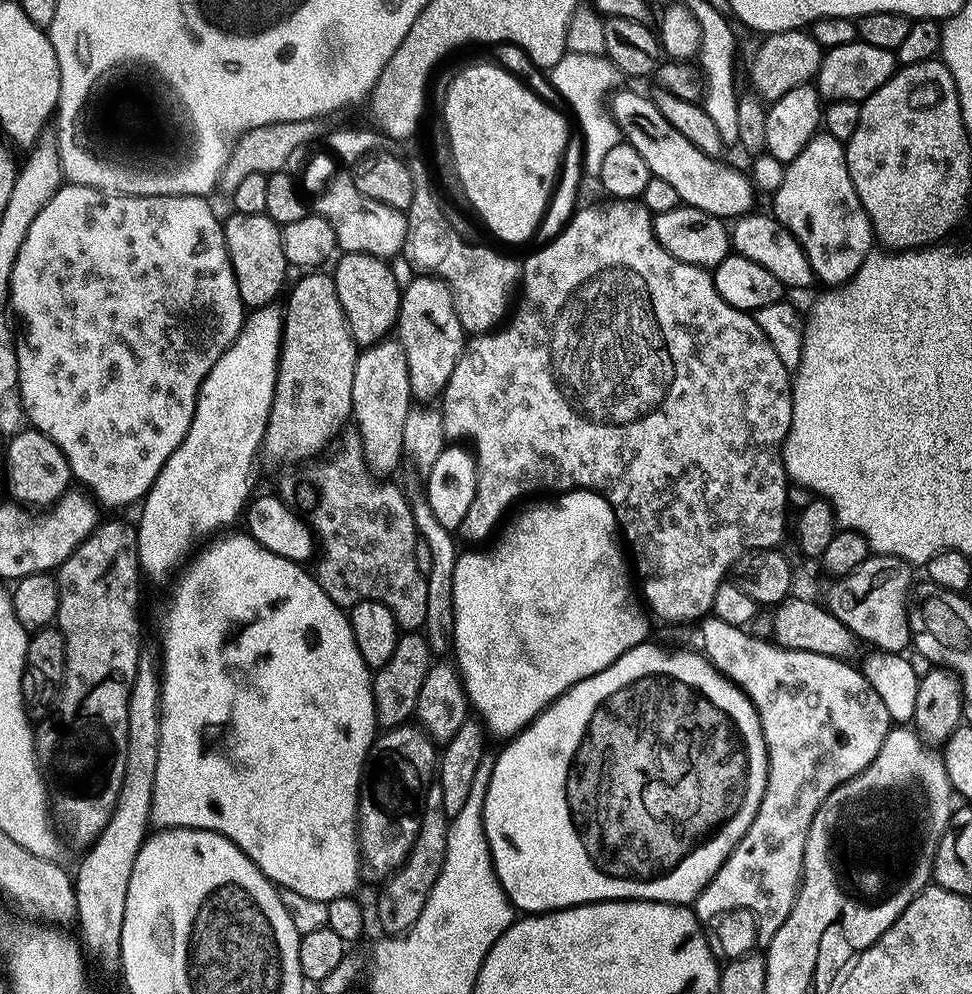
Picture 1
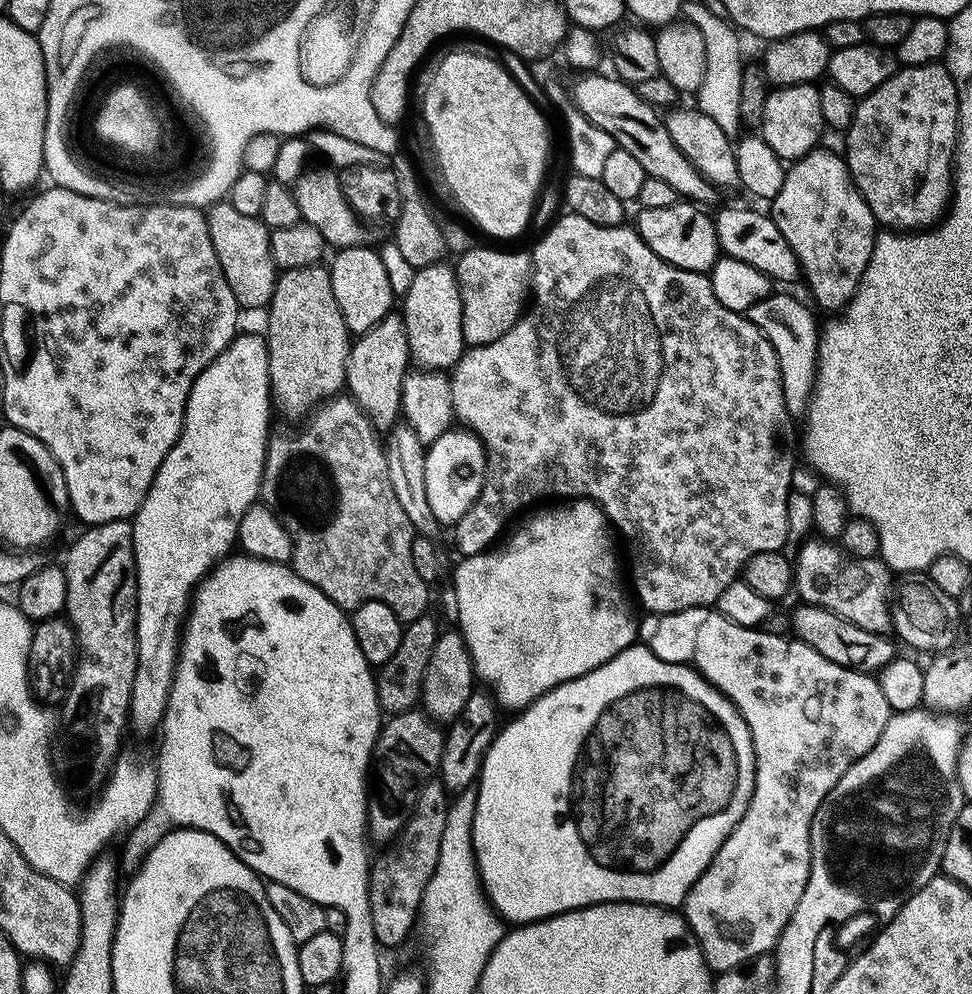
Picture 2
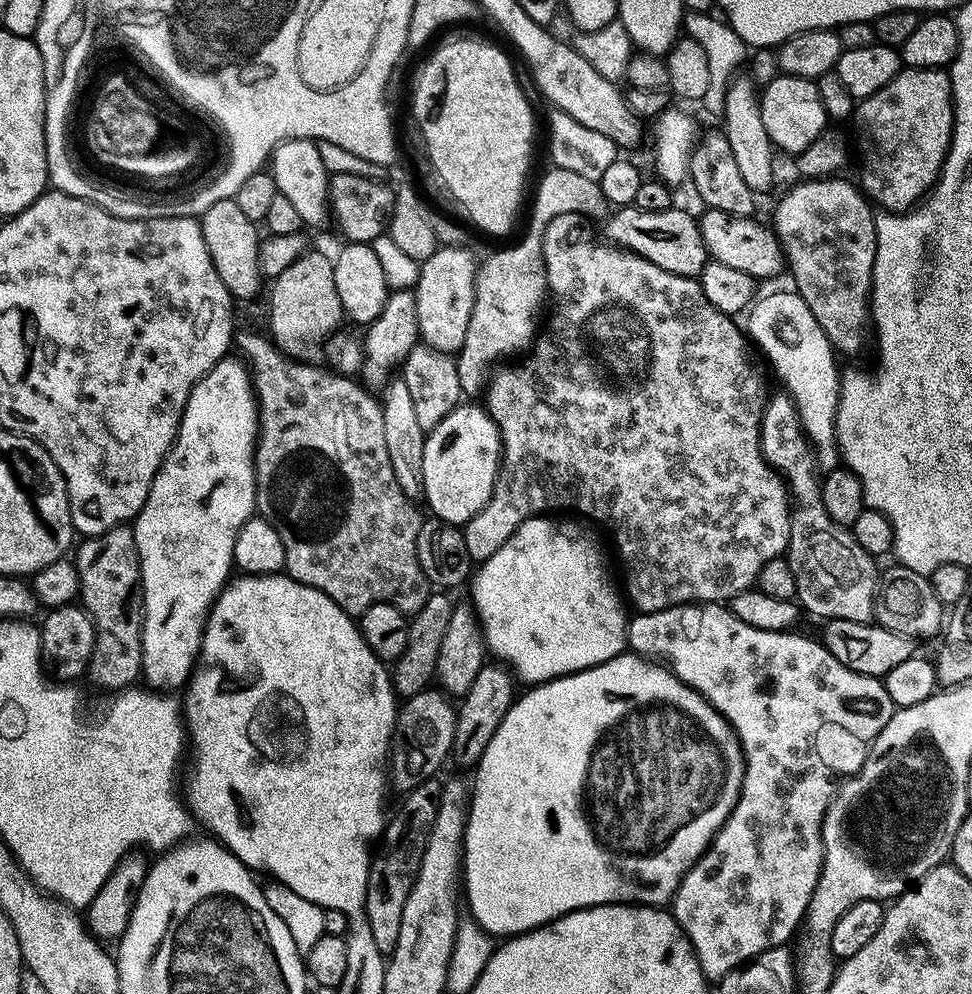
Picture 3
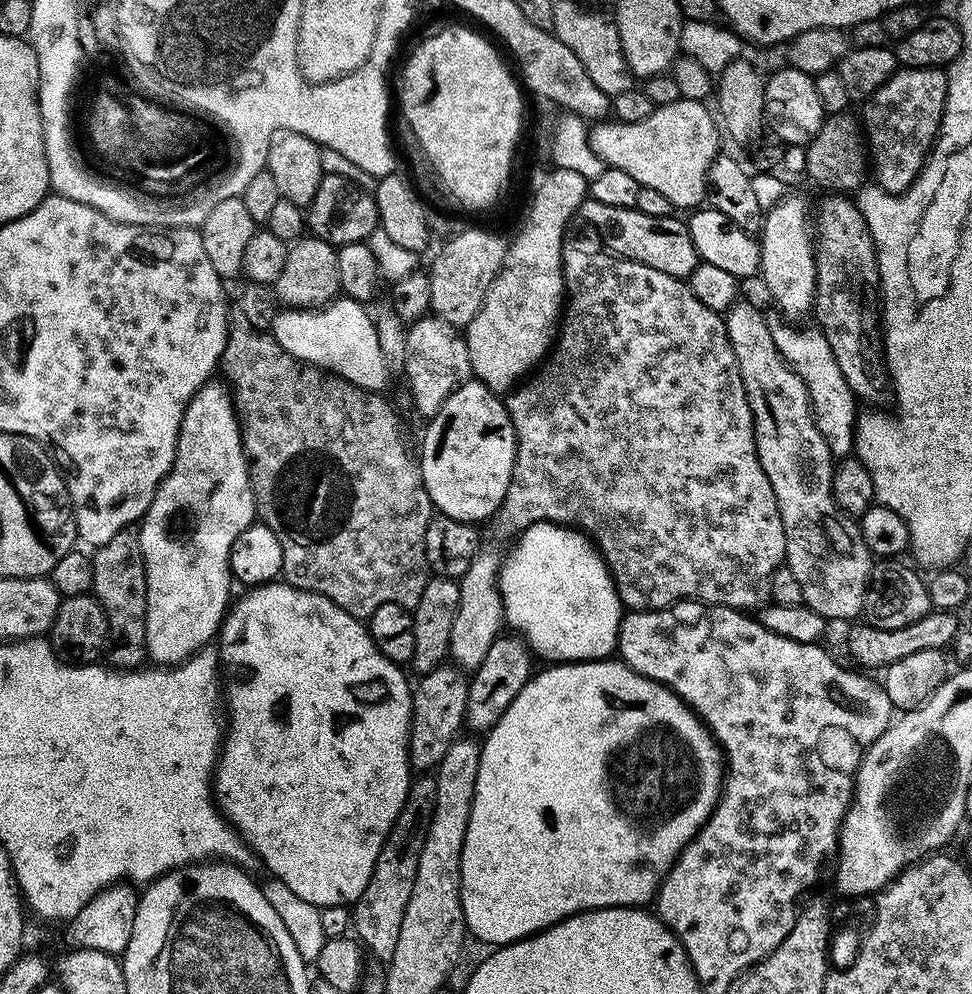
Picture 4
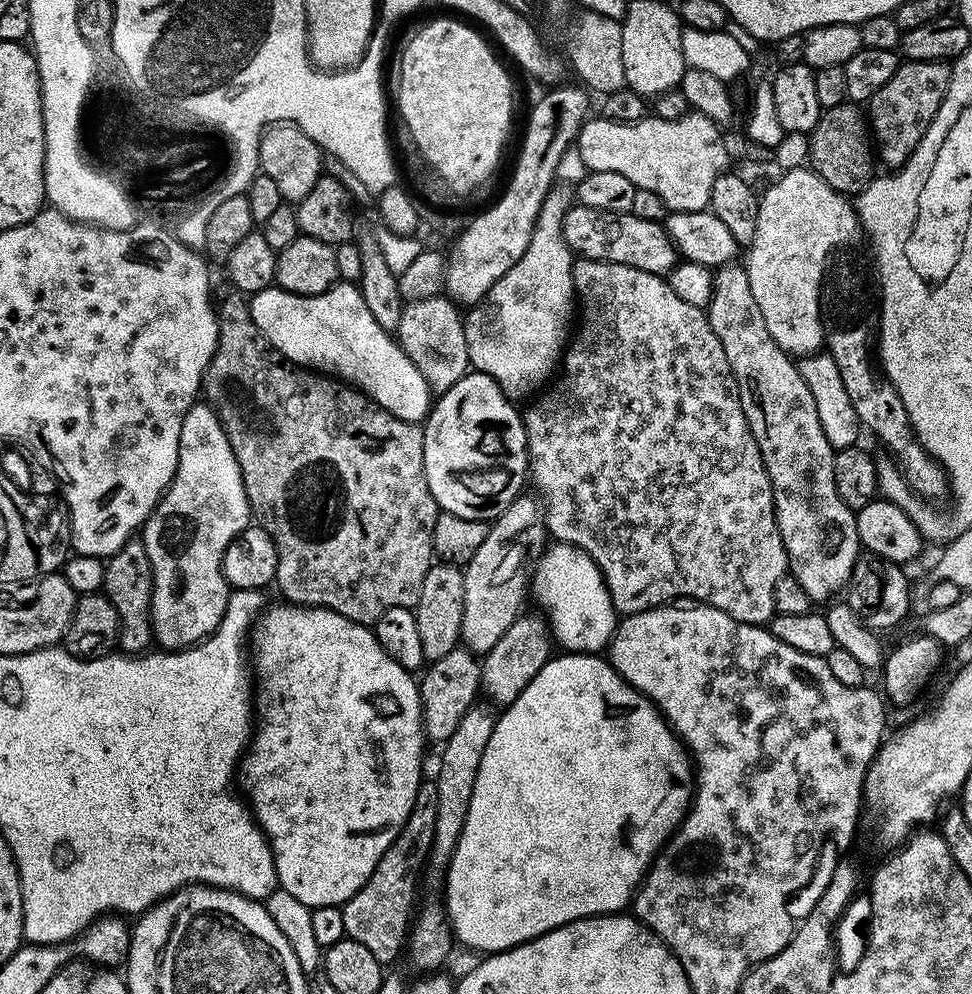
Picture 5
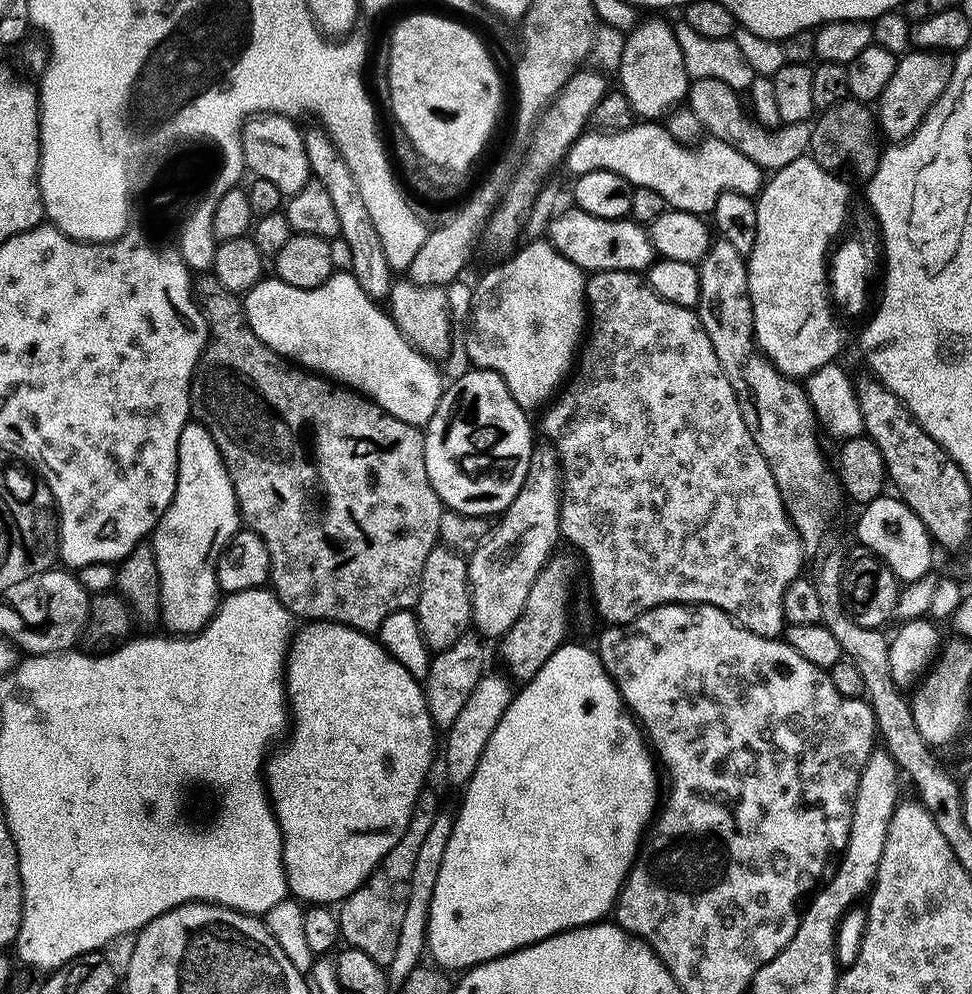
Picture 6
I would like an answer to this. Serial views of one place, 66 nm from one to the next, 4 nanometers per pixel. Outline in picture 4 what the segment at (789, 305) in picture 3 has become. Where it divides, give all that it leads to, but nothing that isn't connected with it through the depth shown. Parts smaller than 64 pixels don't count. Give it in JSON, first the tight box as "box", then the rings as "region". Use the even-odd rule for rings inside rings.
{"box":[768,319,856,457],"region":[[[769,319],[768,330],[774,346],[782,354],[782,358],[795,370],[798,378],[808,391],[812,403],[812,416],[816,419],[822,438],[826,438],[826,446],[832,451],[833,457],[851,456],[856,443],[856,396],[846,386],[846,378],[842,378],[842,370],[838,370],[838,362],[834,362],[834,354],[830,350],[830,342],[820,333],[819,327],[791,328],[783,319]]]}

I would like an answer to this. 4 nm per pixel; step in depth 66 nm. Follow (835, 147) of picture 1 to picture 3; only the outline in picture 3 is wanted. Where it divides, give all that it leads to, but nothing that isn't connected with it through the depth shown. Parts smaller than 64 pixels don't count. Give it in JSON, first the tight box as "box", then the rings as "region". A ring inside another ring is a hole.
{"box":[774,175,876,357],"region":[[[839,175],[826,176],[820,179],[801,179],[800,184],[796,184],[780,201],[776,204],[776,224],[774,231],[780,237],[780,241],[785,249],[787,263],[792,268],[792,276],[796,279],[795,291],[800,293],[800,297],[810,306],[810,314],[814,314],[814,319],[818,321],[818,326],[826,334],[826,338],[832,343],[833,349],[841,357],[852,356],[864,344],[864,323],[867,325],[870,320],[870,297],[872,294],[872,271],[874,270],[874,254],[876,253],[876,216],[873,205],[867,196],[855,183],[842,179]]]}

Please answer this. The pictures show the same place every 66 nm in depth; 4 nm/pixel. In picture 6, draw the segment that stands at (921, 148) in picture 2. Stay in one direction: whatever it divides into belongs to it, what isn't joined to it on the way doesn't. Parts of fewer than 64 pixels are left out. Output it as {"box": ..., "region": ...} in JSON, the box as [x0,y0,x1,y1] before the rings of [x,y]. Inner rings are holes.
{"box":[874,48,956,142],"region":[[[925,48],[909,50],[899,57],[890,82],[886,82],[886,90],[882,90],[879,100],[874,104],[879,131],[885,137],[888,135],[892,142],[903,142],[914,135],[936,99],[946,90],[955,65],[956,56],[953,53],[931,52]]]}

